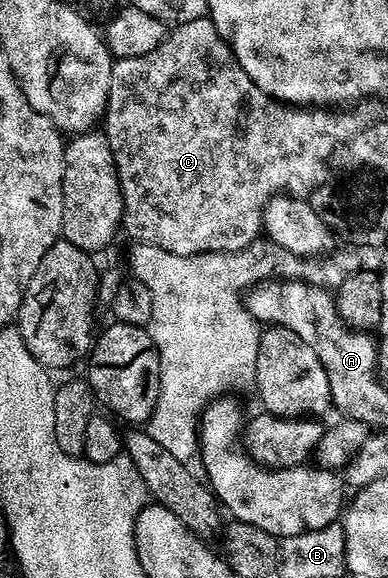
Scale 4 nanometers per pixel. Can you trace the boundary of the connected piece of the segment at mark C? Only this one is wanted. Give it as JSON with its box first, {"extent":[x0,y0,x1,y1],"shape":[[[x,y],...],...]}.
{"extent":[104,19,370,255],"shape":[[[197,19],[187,23],[179,22],[178,28],[171,30],[166,39],[152,49],[152,53],[144,53],[144,57],[128,57],[115,59],[110,92],[106,102],[104,116],[104,134],[112,149],[112,157],[116,165],[116,173],[122,190],[122,226],[123,232],[131,235],[131,240],[148,245],[156,245],[168,253],[177,255],[199,255],[209,251],[239,251],[244,249],[263,234],[262,214],[266,203],[279,193],[295,197],[308,197],[318,188],[319,183],[326,178],[335,151],[349,144],[361,132],[364,126],[362,115],[370,111],[370,103],[363,101],[356,109],[327,109],[324,107],[295,107],[272,98],[236,61],[230,46],[220,37],[216,25],[209,19]]]}

